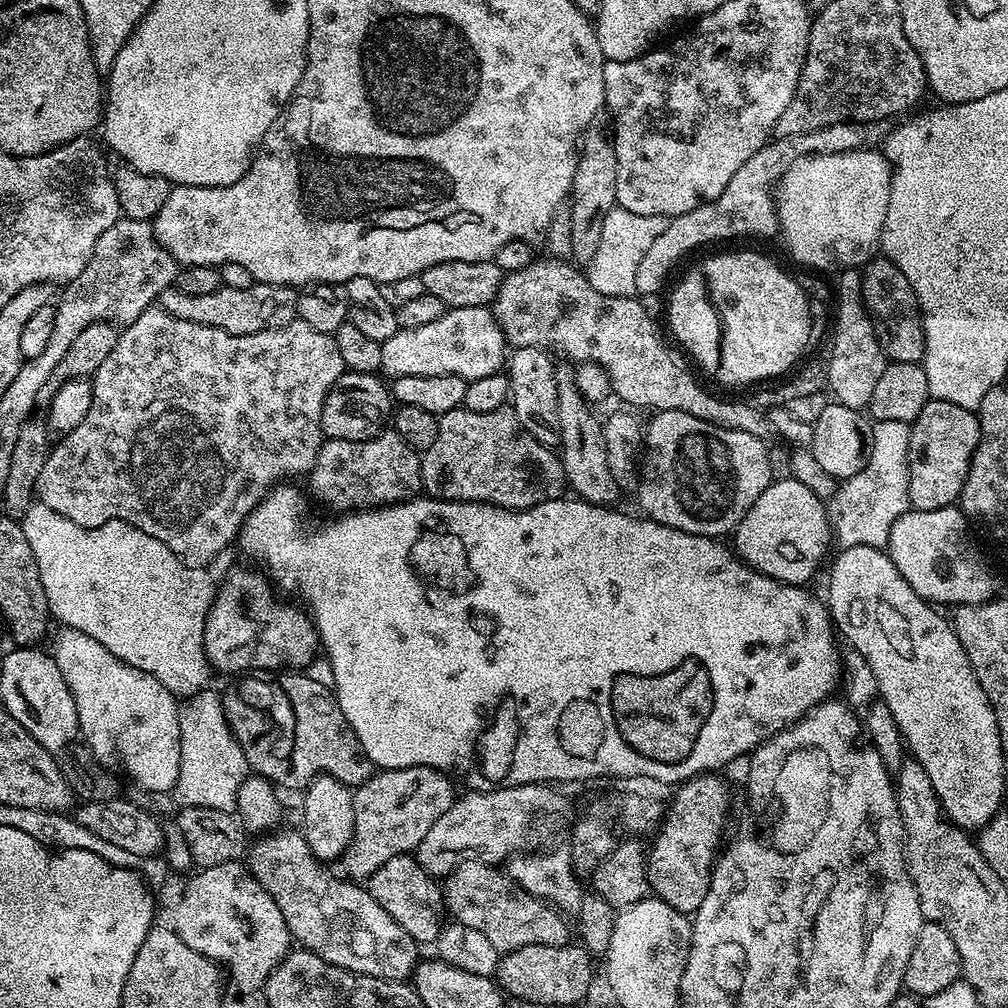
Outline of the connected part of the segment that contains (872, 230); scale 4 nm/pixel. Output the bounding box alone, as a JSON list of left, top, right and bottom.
[774,146,892,270]

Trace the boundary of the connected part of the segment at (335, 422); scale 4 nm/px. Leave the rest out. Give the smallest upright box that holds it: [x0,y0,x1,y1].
[320,370,394,440]

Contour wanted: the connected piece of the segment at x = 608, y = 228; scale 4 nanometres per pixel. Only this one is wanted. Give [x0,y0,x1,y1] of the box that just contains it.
[586,207,668,296]

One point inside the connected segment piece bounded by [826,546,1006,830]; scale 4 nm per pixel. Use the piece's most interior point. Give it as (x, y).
(922, 675)

